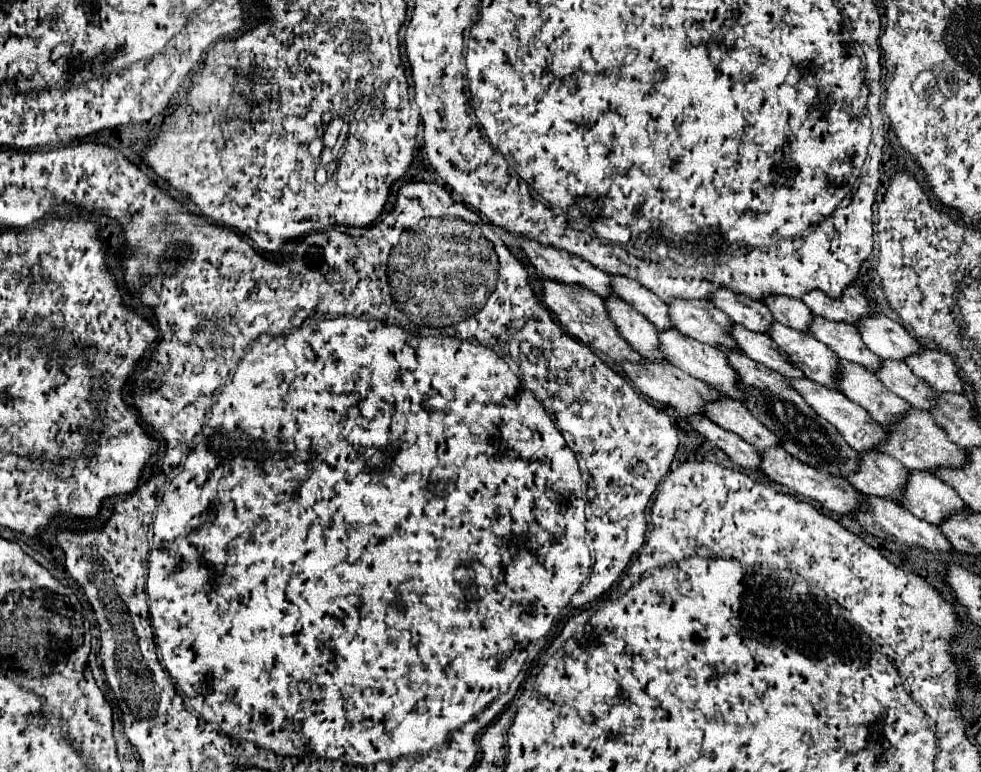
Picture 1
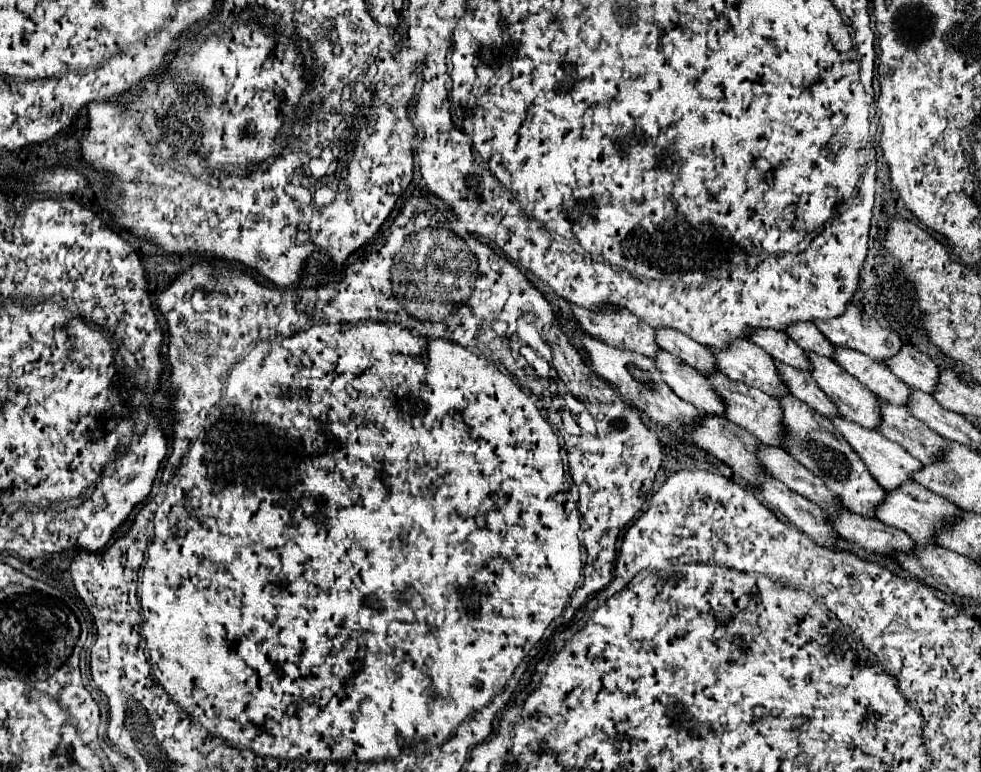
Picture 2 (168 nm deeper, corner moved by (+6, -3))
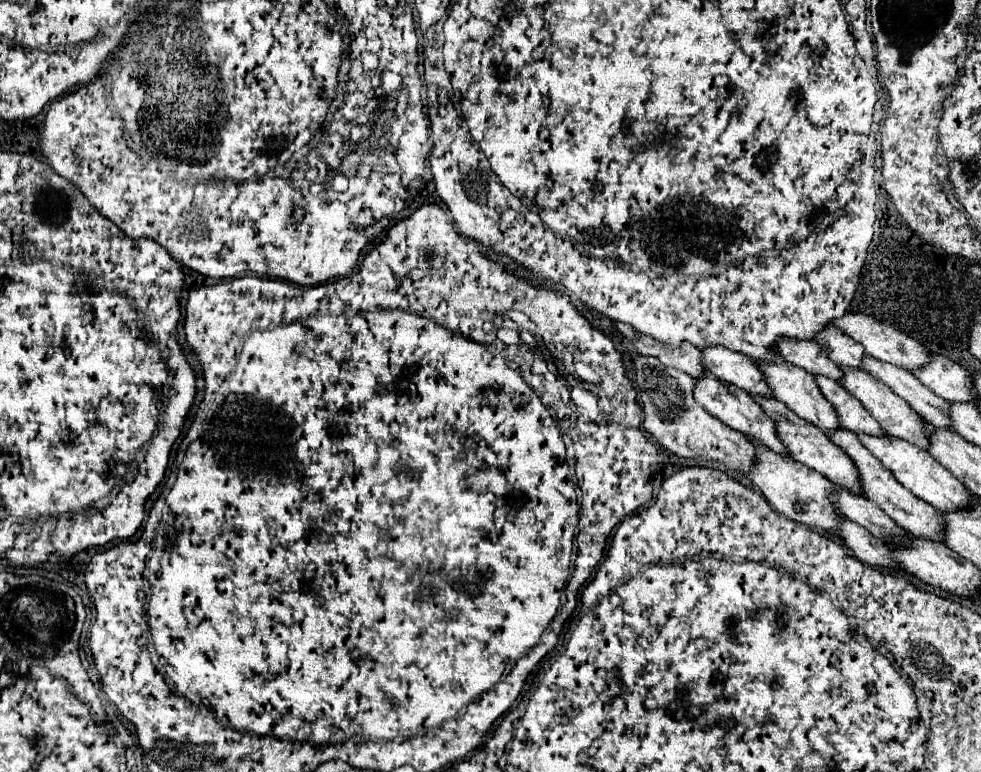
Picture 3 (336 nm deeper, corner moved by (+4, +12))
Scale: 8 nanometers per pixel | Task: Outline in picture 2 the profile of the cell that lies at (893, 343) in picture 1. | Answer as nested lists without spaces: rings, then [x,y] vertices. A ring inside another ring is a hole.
[[[903,345],[899,355],[891,355],[891,359],[883,359],[883,365],[891,369],[903,383],[921,389],[925,393],[933,393],[939,377],[939,367],[925,355],[919,353],[911,345]]]

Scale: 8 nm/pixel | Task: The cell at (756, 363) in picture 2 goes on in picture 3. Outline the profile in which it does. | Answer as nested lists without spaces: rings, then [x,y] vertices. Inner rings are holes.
[[[777,356],[775,362],[759,362],[759,368],[765,374],[771,390],[777,396],[777,400],[781,400],[783,404],[787,404],[797,416],[801,416],[803,420],[807,420],[813,426],[821,428],[821,432],[825,432],[825,434],[841,428],[837,412],[835,412],[833,404],[829,404],[829,400],[825,400],[825,396],[821,394],[817,382],[815,382],[815,376],[811,376],[809,372],[805,372],[805,370],[801,370],[797,366],[787,364],[781,356]]]

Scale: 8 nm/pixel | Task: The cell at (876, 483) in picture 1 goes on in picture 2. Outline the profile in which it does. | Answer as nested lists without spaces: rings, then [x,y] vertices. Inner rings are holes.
[[[917,481],[903,483],[903,487],[897,487],[895,491],[887,491],[883,497],[883,503],[875,507],[875,517],[885,523],[893,525],[901,531],[905,531],[915,543],[933,543],[933,531],[943,525],[943,521],[949,521],[959,515],[959,507],[951,503],[949,499],[935,495],[933,491],[927,491]]]

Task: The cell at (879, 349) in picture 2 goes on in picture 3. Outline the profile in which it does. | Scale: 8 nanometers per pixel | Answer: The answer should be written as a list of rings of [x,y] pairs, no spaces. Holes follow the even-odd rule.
[[[847,312],[843,318],[839,320],[833,320],[833,326],[837,326],[841,332],[845,332],[847,336],[851,336],[855,342],[863,344],[865,348],[865,354],[867,356],[873,356],[881,362],[889,362],[893,366],[899,366],[903,370],[917,370],[925,364],[929,364],[929,358],[931,358],[931,352],[917,340],[913,340],[911,336],[899,332],[897,328],[893,326],[887,326],[887,324],[881,324],[877,320],[873,320],[871,316],[865,316],[865,314],[853,314],[853,312]]]

